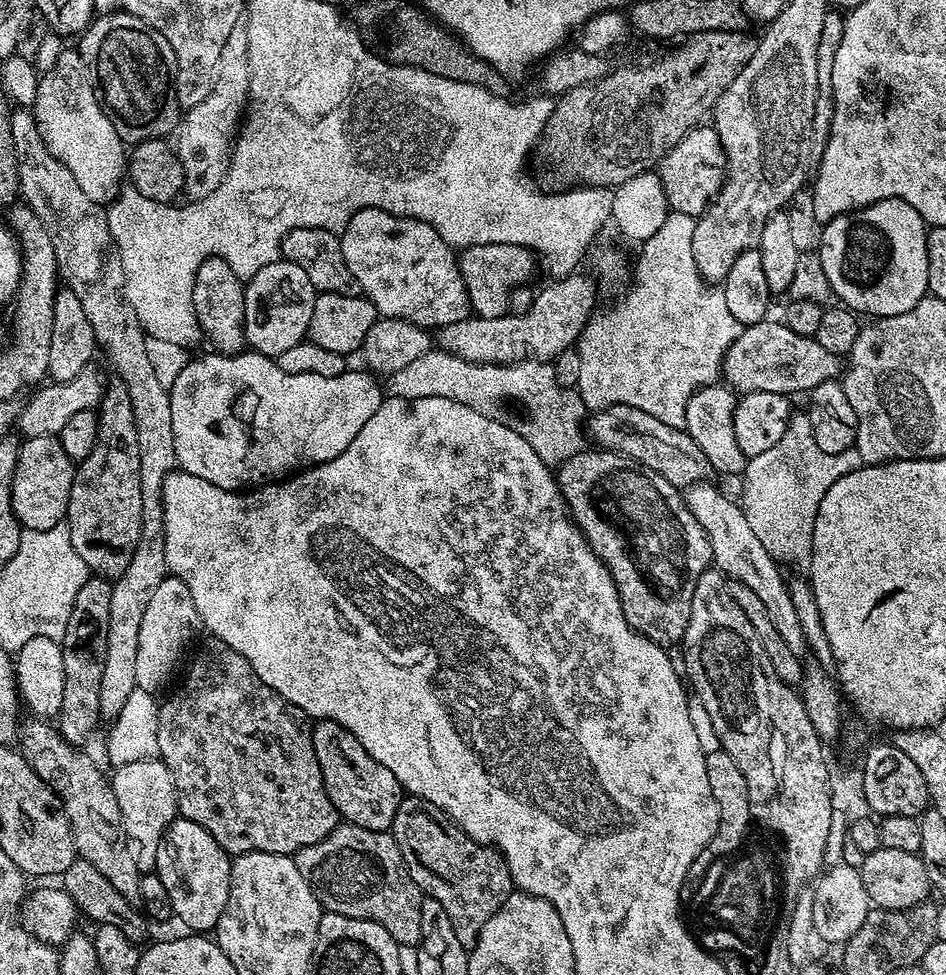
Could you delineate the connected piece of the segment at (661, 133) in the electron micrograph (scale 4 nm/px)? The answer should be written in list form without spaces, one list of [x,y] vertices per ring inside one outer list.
[[[744,30],[697,32],[649,64],[640,64],[637,68],[620,66],[614,76],[607,76],[604,82],[596,86],[561,93],[538,144],[541,162],[552,166],[544,176],[549,183],[547,185],[552,188],[581,186],[615,190],[622,182],[630,182],[630,178],[638,175],[641,166],[645,165],[642,163],[659,165],[664,155],[691,128],[701,127],[705,123],[704,115],[707,112],[709,115],[715,109],[718,98],[722,98],[730,82],[734,82],[734,78],[742,74],[746,62],[754,58],[758,40],[755,35],[747,36],[746,33]]]

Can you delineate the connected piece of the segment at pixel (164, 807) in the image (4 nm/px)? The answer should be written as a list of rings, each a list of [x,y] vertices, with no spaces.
[[[159,758],[126,762],[113,772],[116,773],[111,773],[110,783],[114,798],[118,798],[118,823],[128,841],[130,858],[134,858],[134,866],[141,874],[153,871],[164,832],[178,816],[174,778],[170,778],[170,770]]]

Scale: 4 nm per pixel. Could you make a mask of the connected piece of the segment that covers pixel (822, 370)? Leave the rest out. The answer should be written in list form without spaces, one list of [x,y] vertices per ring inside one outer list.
[[[769,318],[741,327],[738,338],[724,355],[722,376],[727,387],[740,394],[777,392],[791,397],[792,392],[807,394],[823,380],[839,377],[843,369],[843,359],[818,346],[815,336],[794,334],[779,319]]]

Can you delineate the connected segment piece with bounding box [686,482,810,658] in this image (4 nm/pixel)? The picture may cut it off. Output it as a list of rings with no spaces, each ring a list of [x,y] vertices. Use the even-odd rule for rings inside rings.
[[[701,482],[687,489],[686,507],[690,514],[694,514],[694,518],[708,536],[712,547],[711,563],[723,572],[728,580],[737,580],[750,586],[750,590],[754,590],[754,594],[758,594],[758,599],[766,606],[774,627],[778,634],[782,634],[782,639],[786,641],[786,646],[790,646],[790,651],[799,658],[807,657],[810,649],[802,634],[802,622],[798,622],[798,614],[794,611],[794,602],[790,602],[786,576],[780,573],[781,565],[768,553],[766,546],[758,542],[739,503],[733,497],[731,500],[730,497],[723,496],[712,482]]]

